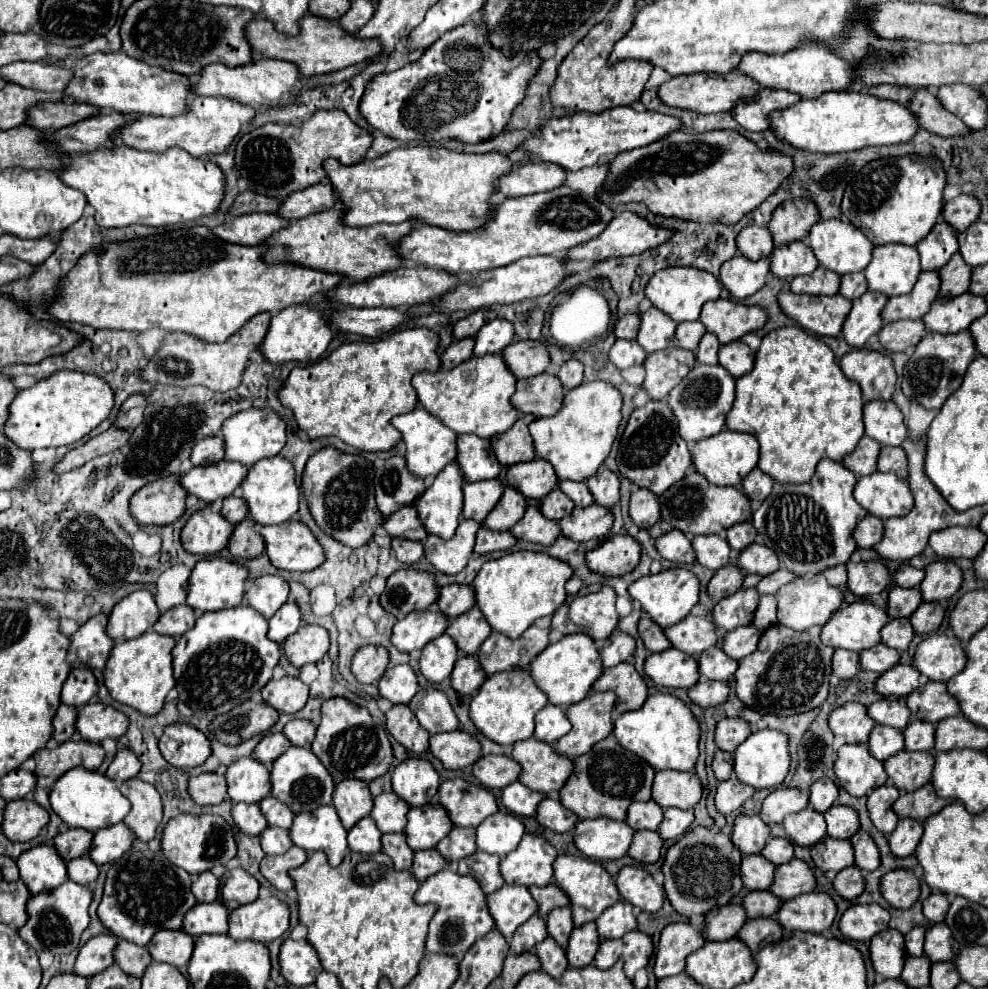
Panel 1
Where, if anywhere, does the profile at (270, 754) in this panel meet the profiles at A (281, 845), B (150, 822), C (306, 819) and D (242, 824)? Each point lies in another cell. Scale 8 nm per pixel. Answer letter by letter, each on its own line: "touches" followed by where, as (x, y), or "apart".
A: apart
B: apart
C: apart
D: apart

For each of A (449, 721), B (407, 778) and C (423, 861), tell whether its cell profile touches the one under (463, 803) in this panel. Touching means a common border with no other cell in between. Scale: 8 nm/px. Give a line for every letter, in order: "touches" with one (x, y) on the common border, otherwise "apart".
A: apart
B: touches (437, 791)
C: apart

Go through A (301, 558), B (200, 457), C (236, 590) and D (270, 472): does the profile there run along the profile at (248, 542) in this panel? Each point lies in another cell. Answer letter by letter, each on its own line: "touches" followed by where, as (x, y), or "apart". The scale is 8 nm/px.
A: touches (262, 539)
B: apart
C: touches (233, 559)
D: touches (253, 520)

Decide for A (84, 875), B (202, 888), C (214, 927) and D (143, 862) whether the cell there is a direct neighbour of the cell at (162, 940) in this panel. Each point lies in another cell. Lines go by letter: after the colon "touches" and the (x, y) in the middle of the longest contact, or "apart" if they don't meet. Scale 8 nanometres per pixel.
A: apart
B: apart
C: touches (186, 933)
D: touches (162, 929)

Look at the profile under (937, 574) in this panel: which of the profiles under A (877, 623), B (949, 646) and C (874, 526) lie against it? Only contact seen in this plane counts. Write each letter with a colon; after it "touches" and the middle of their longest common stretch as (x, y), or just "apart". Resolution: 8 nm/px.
A: apart
B: apart
C: apart

